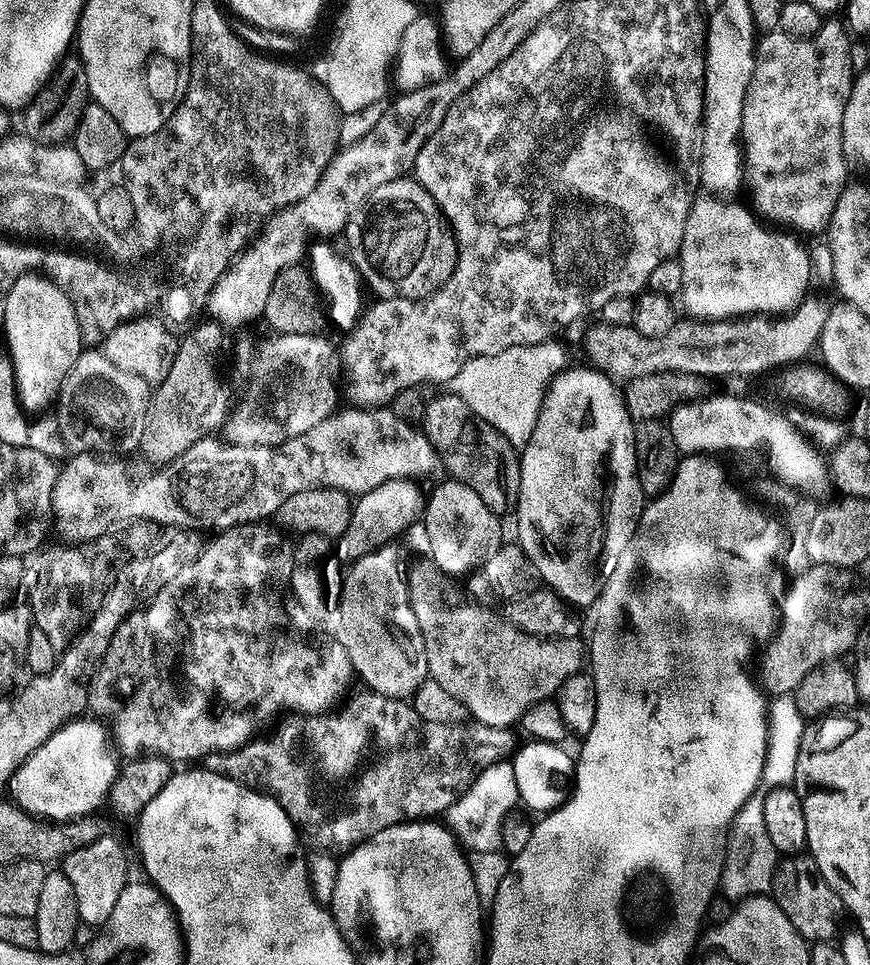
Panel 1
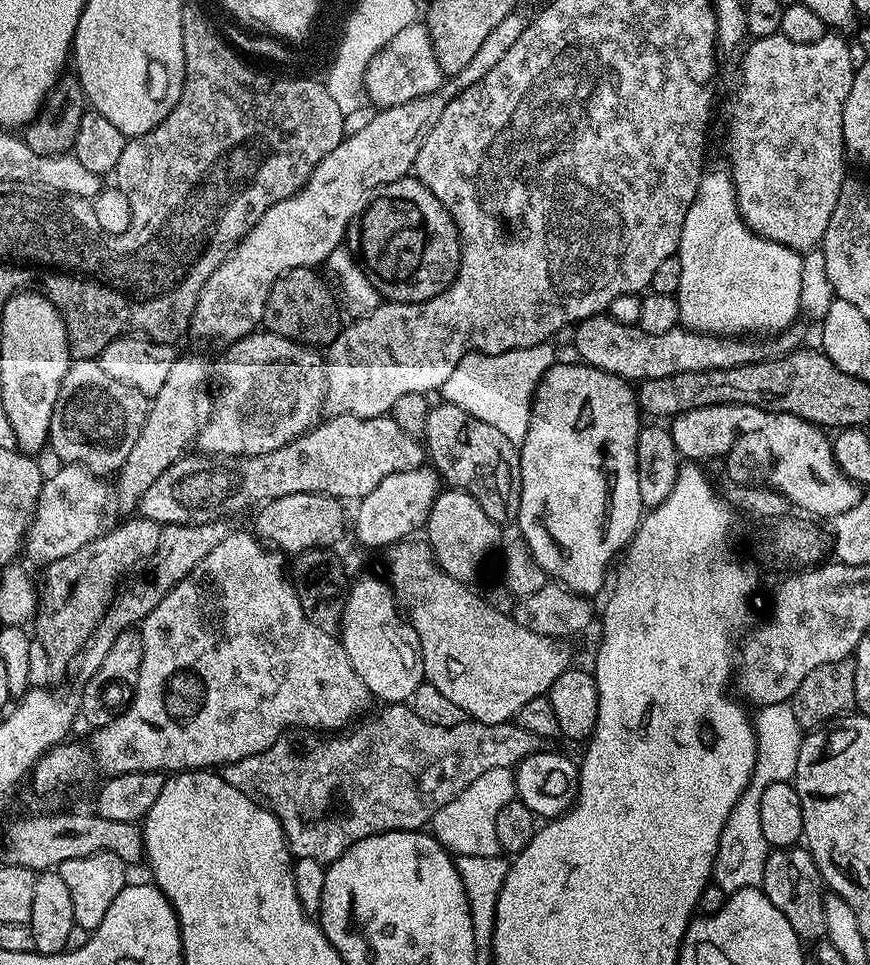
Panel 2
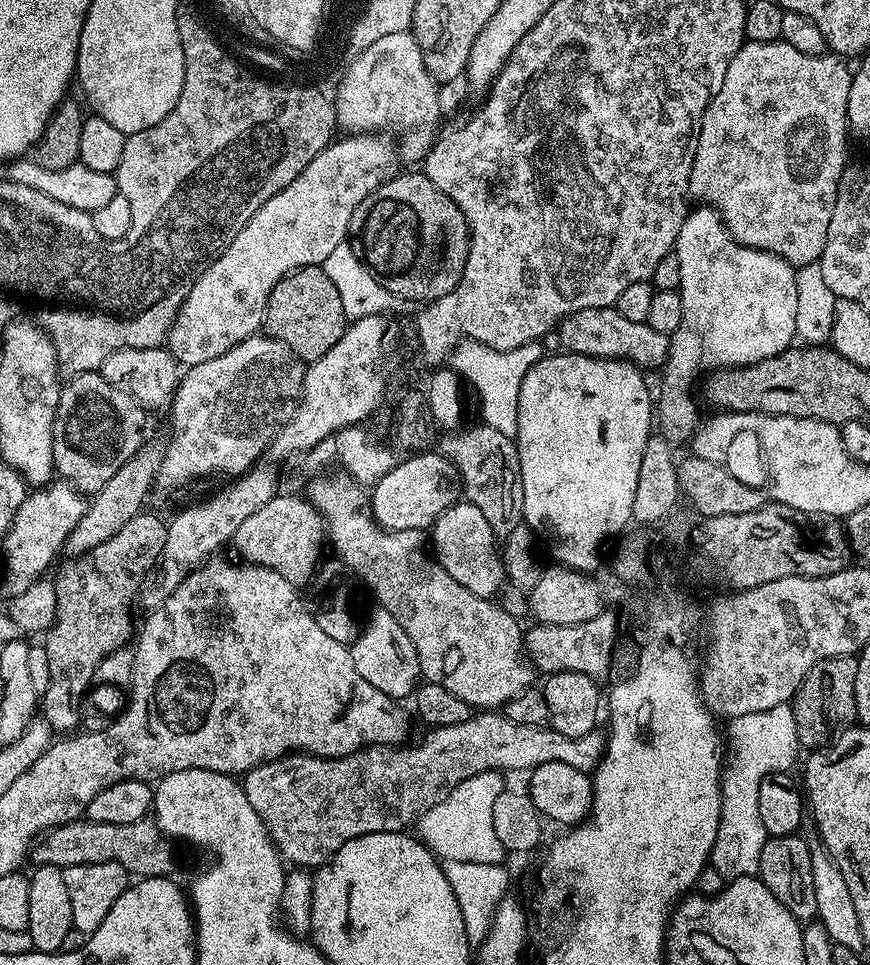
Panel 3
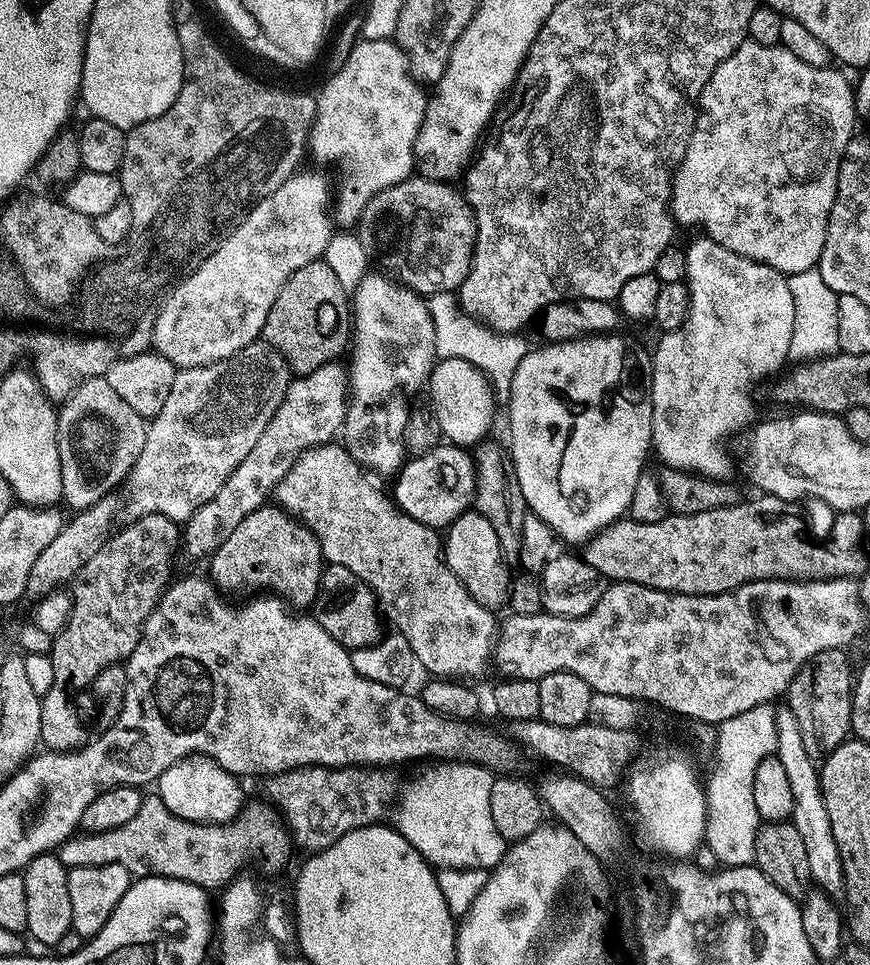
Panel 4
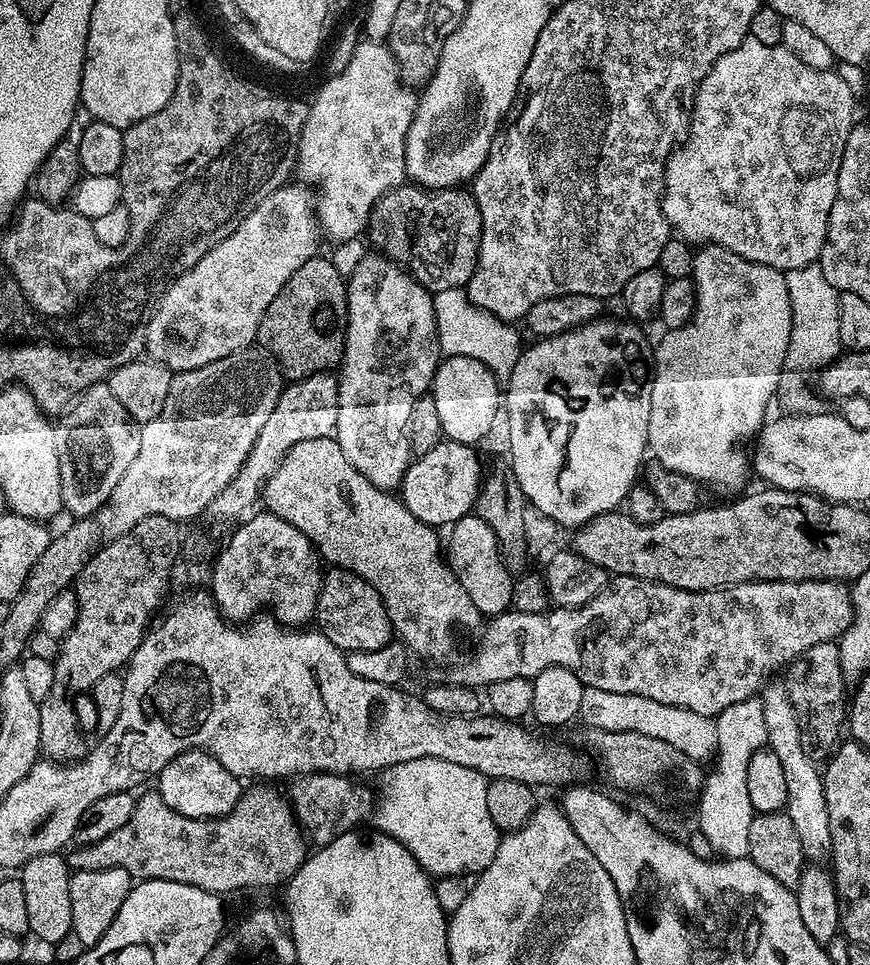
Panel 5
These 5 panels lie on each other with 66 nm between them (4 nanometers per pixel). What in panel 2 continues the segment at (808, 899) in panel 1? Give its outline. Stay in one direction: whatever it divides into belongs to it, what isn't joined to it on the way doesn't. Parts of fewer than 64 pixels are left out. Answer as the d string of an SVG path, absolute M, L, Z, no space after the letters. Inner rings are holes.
M793 846L769 851L762 891L768 895L770 902L774 902L774 906L778 906L778 910L782 910L782 914L786 914L786 922L790 922L790 926L794 926L796 933L805 941L819 941L827 933L824 913L826 885L807 847Z

